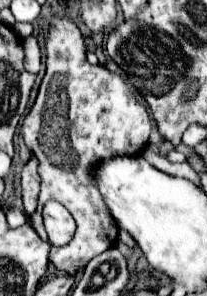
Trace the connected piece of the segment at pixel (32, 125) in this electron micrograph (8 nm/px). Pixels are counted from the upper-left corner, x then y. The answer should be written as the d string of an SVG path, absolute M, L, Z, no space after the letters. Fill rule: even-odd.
M69 17L51 19L45 37L45 53L47 73L39 87L37 101L21 127L23 141L33 157L37 157L41 175L39 205L31 215L31 223L37 235L47 241L41 217L43 205L53 199L73 215L77 221L73 241L65 247L51 247L49 259L57 269L75 273L117 241L117 225L107 207L103 207L103 199L91 175L93 165L113 155L141 153L151 133L151 121L147 109L135 99L119 75L105 67L89 65L83 35Z

